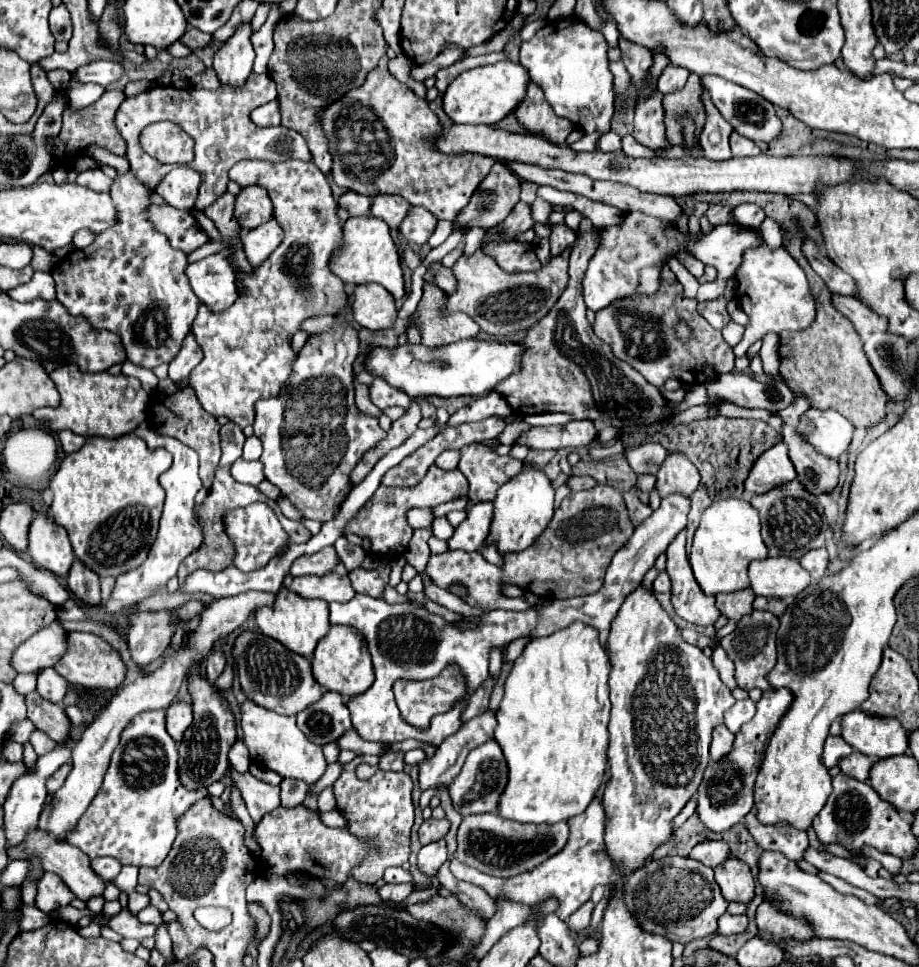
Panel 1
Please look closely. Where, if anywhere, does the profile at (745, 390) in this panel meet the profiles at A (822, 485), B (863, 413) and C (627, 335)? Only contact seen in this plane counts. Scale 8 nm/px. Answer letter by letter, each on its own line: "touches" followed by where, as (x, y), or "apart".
A: touches (789, 404)
B: touches (789, 386)
C: touches (718, 375)

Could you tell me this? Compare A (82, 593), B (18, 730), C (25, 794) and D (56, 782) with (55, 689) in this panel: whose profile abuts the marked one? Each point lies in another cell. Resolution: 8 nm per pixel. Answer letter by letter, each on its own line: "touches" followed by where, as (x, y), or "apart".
A: apart
B: apart
C: apart
D: apart

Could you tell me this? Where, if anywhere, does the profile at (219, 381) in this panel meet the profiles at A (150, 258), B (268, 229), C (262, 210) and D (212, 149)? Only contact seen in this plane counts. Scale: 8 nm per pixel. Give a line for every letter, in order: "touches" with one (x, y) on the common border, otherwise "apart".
A: touches (195, 317)
B: touches (277, 246)
C: touches (267, 193)
D: touches (264, 160)

